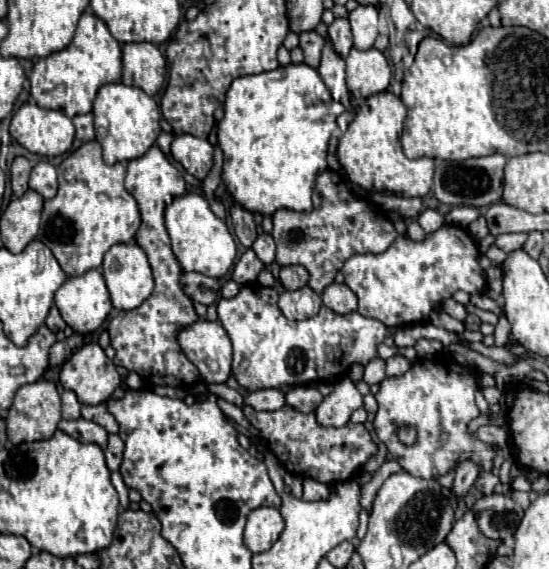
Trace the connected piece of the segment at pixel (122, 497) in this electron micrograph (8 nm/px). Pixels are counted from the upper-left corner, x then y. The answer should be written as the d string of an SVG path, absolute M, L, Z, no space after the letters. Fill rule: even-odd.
M115 471L113 475L111 475L111 481L113 481L113 485L115 485L115 489L117 489L117 493L119 493L119 501L121 501L121 509L127 509L129 507L129 497L127 497L127 485L123 483L123 479L121 479L121 475Z

